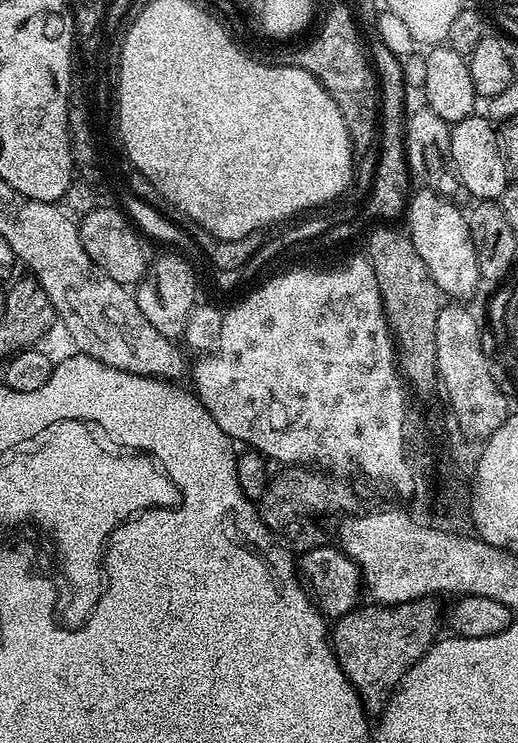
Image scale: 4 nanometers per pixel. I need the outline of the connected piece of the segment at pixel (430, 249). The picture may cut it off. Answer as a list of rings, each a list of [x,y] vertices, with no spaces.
[[[423,190],[411,197],[406,209],[406,231],[412,237],[414,250],[418,250],[430,278],[440,287],[441,293],[448,298],[471,297],[480,280],[478,254],[470,238],[468,218],[463,211],[455,208],[451,199],[439,196],[437,192]]]

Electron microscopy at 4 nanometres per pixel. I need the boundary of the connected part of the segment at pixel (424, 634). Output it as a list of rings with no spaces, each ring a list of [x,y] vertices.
[[[425,598],[401,604],[368,602],[365,608],[357,606],[331,625],[332,653],[359,694],[369,717],[379,717],[396,691],[396,685],[441,635],[442,608],[440,612],[438,601]]]

